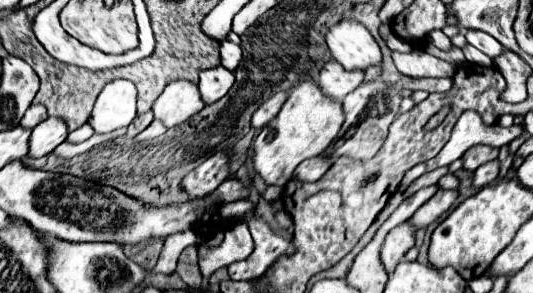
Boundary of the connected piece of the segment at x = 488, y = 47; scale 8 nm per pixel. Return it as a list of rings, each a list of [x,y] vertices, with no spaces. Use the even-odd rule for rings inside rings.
[[[465,30],[465,38],[471,46],[479,48],[481,52],[485,52],[489,58],[495,58],[503,52],[503,46],[497,44],[497,40],[493,40],[493,36],[489,36],[487,32],[477,32],[477,30]]]

